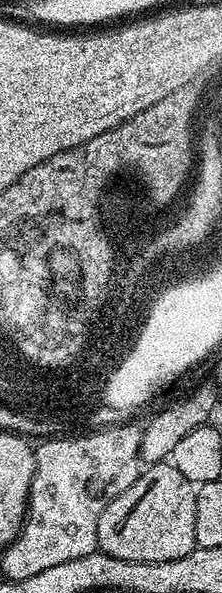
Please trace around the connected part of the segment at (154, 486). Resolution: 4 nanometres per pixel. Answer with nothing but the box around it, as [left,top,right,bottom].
[98,461,196,563]

